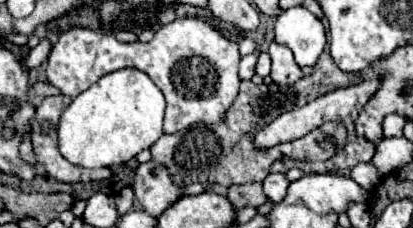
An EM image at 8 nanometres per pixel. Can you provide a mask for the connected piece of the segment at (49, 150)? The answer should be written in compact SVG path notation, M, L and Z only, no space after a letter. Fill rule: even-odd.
M50 96L44 100L44 104L40 108L36 108L36 116L32 120L32 146L34 146L34 154L36 154L36 162L42 164L46 168L46 172L60 180L60 182L68 182L68 184L74 184L74 182L90 182L90 180L104 180L104 178L110 178L112 176L112 170L110 168L96 168L96 170L88 170L88 168L82 168L82 166L76 166L76 164L70 164L60 152L58 152L58 122L62 118L62 112L70 106L70 98L68 96Z

